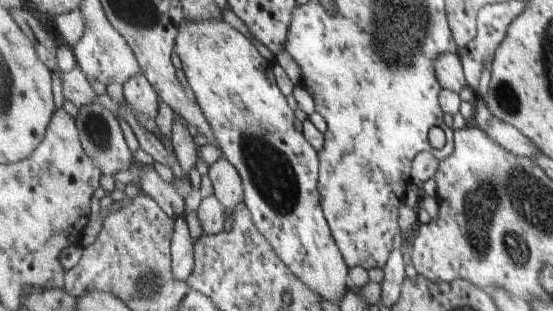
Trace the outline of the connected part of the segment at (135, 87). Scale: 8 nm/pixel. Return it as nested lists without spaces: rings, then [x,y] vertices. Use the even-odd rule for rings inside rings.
[[[139,72],[131,76],[123,84],[123,95],[127,105],[137,112],[144,113],[153,119],[157,115],[157,107],[159,107],[157,96],[159,95],[145,74]]]

